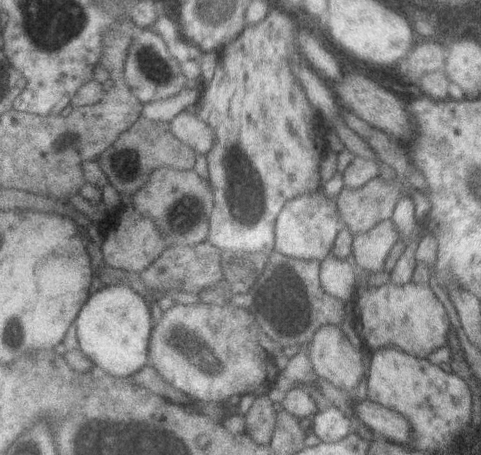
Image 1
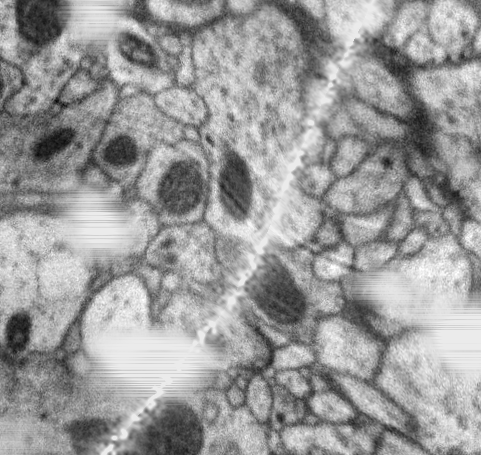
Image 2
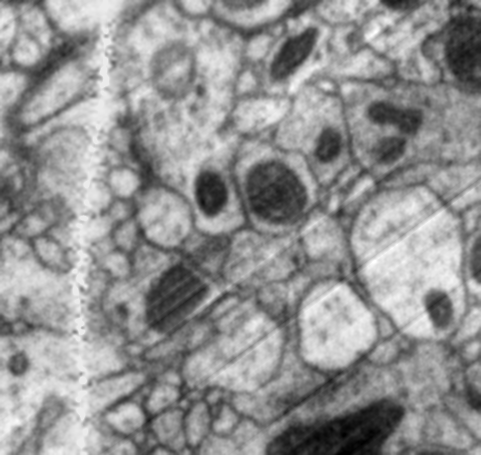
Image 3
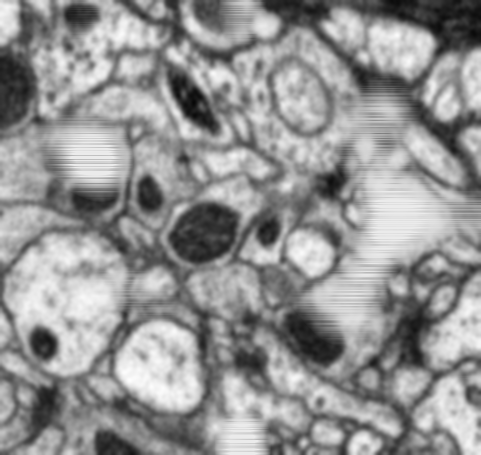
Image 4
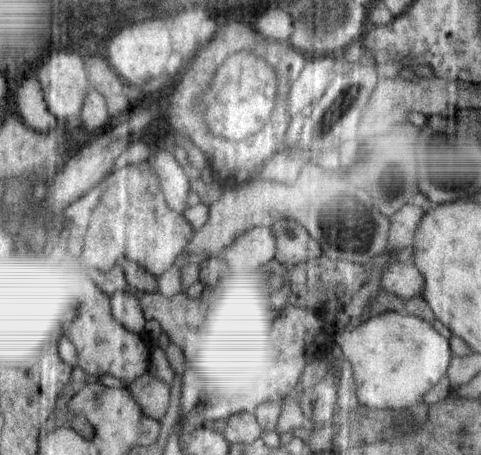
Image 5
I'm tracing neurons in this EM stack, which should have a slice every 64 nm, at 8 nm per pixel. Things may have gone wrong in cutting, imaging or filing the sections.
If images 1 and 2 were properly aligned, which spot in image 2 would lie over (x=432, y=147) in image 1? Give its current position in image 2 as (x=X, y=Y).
(x=426, y=117)

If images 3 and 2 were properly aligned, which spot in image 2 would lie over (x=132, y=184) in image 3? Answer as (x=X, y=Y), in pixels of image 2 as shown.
(x=303, y=187)

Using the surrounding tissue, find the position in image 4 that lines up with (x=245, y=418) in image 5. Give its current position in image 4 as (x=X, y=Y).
(x=320, y=425)

